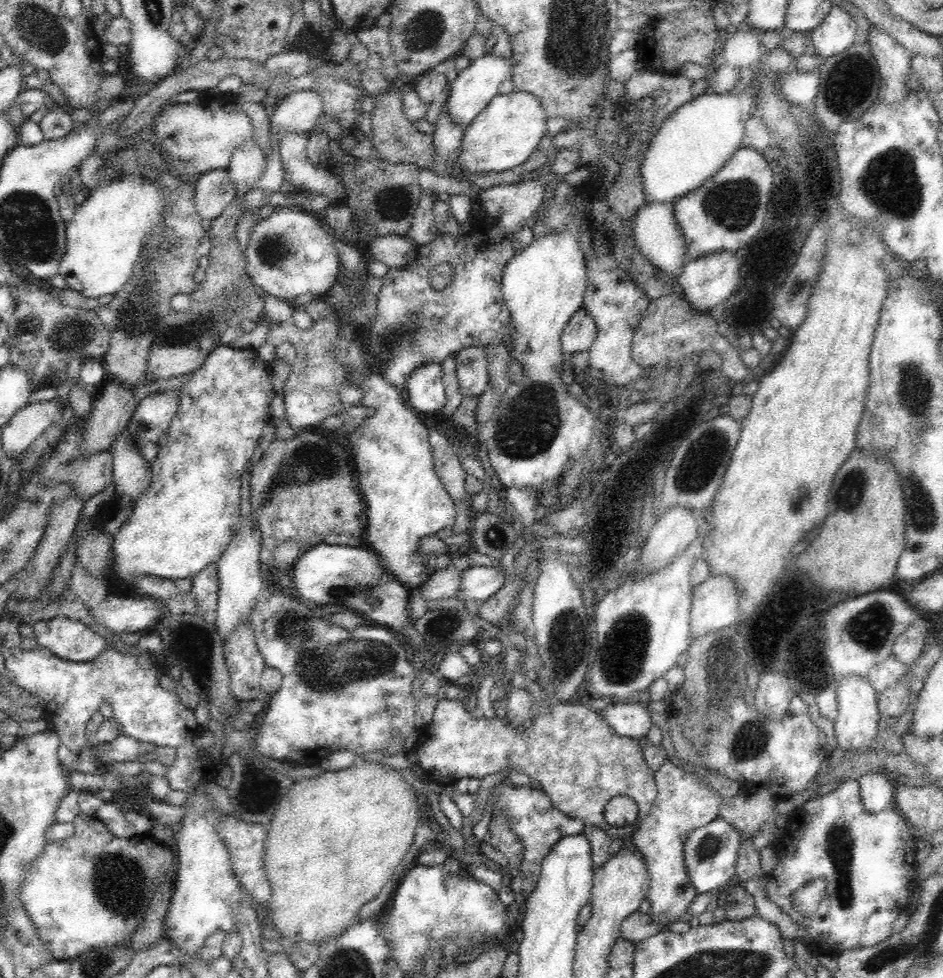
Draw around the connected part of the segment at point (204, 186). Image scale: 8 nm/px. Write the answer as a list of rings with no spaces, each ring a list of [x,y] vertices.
[[[227,169],[209,170],[195,179],[195,207],[199,215],[206,220],[218,218],[236,194]]]

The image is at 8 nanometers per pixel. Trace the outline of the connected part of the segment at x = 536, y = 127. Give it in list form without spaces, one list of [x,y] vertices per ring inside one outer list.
[[[510,90],[508,94],[498,93],[478,112],[478,116],[464,127],[461,150],[457,159],[458,167],[462,174],[454,180],[464,180],[468,175],[485,175],[486,173],[497,173],[525,163],[530,154],[537,148],[542,136],[546,132],[547,116],[544,107],[540,104],[538,97],[527,92],[516,92]]]

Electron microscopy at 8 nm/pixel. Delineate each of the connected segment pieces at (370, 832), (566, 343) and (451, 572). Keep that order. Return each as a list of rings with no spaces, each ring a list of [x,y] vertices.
[[[356,762],[352,767],[338,771],[323,770],[312,778],[304,778],[294,782],[280,798],[275,813],[267,826],[267,836],[264,843],[264,872],[270,883],[270,900],[268,900],[268,916],[272,918],[273,926],[282,937],[295,942],[325,943],[327,940],[340,936],[358,918],[358,912],[364,904],[376,898],[377,894],[393,876],[394,870],[400,864],[404,855],[413,843],[414,830],[420,820],[420,804],[422,797],[401,778],[396,769],[385,763]]]
[[[582,307],[572,315],[565,326],[561,336],[561,347],[563,352],[570,353],[589,350],[596,337],[597,328],[594,319]]]
[[[448,564],[441,570],[437,569],[418,586],[420,594],[426,602],[435,603],[443,598],[459,597],[463,572],[464,570],[454,568],[453,564]]]

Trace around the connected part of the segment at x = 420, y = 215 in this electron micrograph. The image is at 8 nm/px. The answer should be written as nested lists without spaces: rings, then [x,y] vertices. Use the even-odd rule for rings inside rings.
[[[422,192],[414,211],[408,235],[418,246],[428,244],[436,235],[440,234],[436,221],[434,221],[434,213],[432,213],[435,198],[436,194]]]

